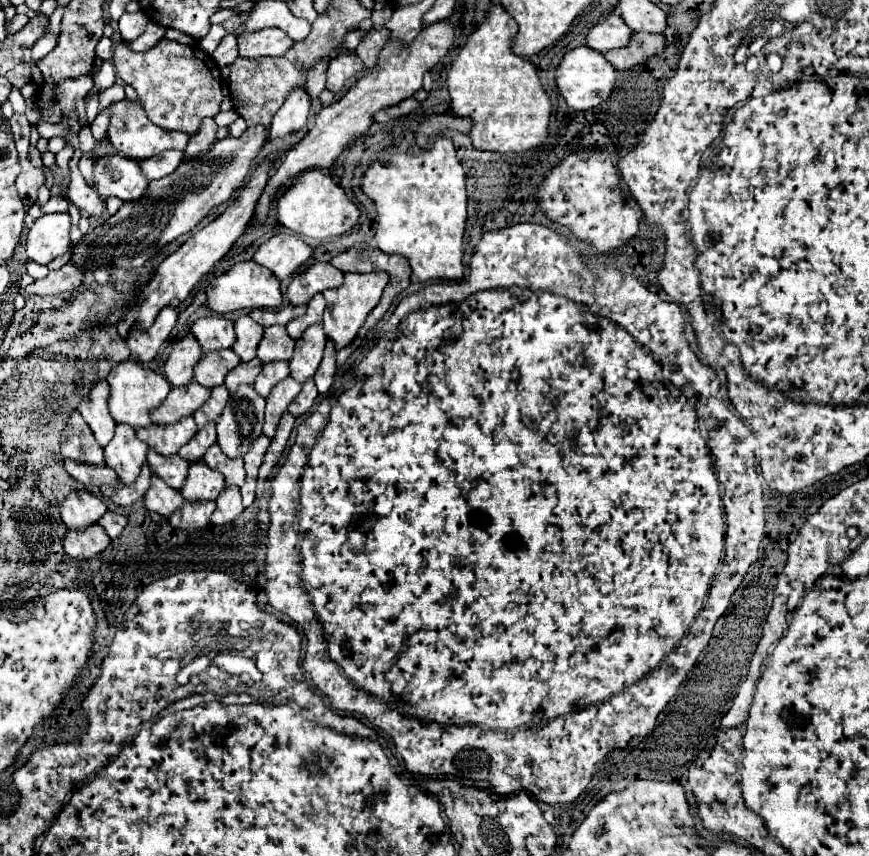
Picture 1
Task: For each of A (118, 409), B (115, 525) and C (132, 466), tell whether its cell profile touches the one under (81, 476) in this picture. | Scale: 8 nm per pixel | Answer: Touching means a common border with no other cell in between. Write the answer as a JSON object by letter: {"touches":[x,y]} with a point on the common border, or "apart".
{"A":"apart","B":"apart","C":{"touches":[113,470]}}

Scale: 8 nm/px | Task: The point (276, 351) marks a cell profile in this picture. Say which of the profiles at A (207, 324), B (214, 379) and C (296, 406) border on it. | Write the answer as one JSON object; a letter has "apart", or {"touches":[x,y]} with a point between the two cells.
{"A":"apart","B":"apart","C":"apart"}

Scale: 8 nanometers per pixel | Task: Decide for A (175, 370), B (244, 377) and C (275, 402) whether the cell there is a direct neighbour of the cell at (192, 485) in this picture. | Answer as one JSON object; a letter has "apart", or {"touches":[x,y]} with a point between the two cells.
{"A":"apart","B":"apart","C":"apart"}

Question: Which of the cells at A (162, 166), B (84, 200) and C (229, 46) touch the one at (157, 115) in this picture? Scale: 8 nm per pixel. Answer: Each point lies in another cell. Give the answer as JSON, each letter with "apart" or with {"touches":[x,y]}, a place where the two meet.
{"A":"apart","B":"apart","C":{"touches":[215,62]}}

